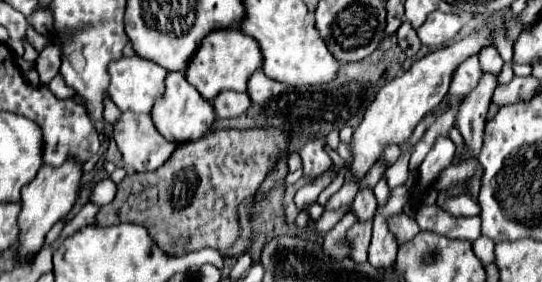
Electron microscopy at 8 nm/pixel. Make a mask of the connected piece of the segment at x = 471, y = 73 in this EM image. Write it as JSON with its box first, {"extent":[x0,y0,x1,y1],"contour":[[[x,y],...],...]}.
{"extent":[450,57,482,99],"contour":[[[470,57],[456,69],[450,83],[450,95],[456,99],[464,99],[464,95],[470,95],[470,91],[478,87],[478,79],[482,79],[478,57]]]}

